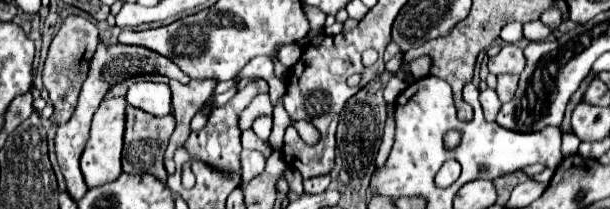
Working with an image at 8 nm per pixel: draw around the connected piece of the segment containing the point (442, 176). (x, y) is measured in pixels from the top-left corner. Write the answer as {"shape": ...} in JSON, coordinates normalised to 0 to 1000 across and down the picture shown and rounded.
{"shape":[[[748,766],[731,770],[713,842],[713,880],[731,900],[741,885],[754,842],[756,794]]]}

